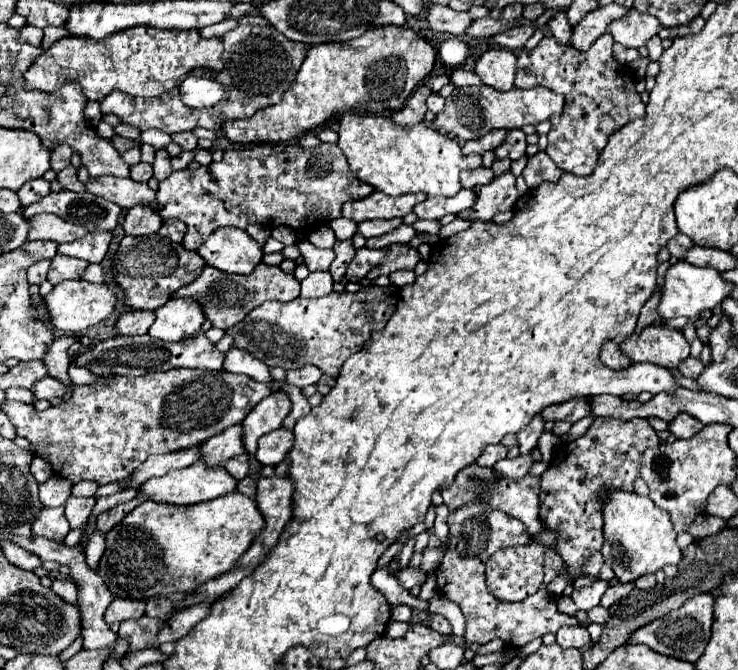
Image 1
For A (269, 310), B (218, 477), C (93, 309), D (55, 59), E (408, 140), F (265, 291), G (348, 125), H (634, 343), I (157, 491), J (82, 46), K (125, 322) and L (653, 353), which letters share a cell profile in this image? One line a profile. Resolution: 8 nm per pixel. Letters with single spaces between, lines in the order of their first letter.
A
B I
C
D J
E G
F
H L
K

